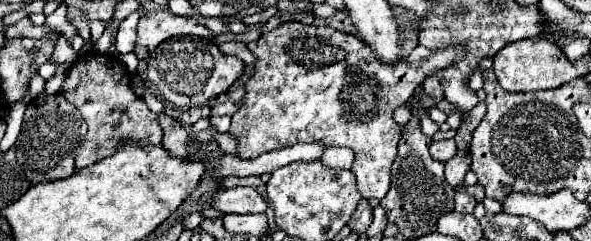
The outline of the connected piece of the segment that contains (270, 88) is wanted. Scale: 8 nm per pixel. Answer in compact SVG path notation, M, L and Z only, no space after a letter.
M285 22L281 26L277 26L275 30L263 34L259 40L255 42L249 42L247 44L249 50L253 52L255 56L255 66L253 66L253 76L251 80L247 82L247 92L245 92L245 100L243 100L243 106L233 114L231 118L231 128L229 128L229 134L237 140L237 156L241 158L257 158L261 156L263 152L271 152L271 150L277 150L277 148L285 148L285 146L293 146L295 142L321 142L325 146L347 146L355 152L355 164L353 164L353 174L357 176L357 188L361 192L363 198L385 198L385 194L389 192L391 186L391 164L397 156L397 144L401 140L401 130L403 126L397 124L393 120L393 110L399 108L401 104L407 104L407 100L413 96L413 90L417 86L421 86L425 82L427 76L433 74L433 70L441 70L441 68L449 68L451 64L459 62L461 58L465 58L465 46L449 46L445 50L429 50L429 48L423 48L423 46L417 46L407 58L403 58L401 62L397 64L383 64L379 62L379 58L367 48L367 44L363 44L357 36L353 34L345 34L341 30L335 30L331 26L305 26L301 22Z

